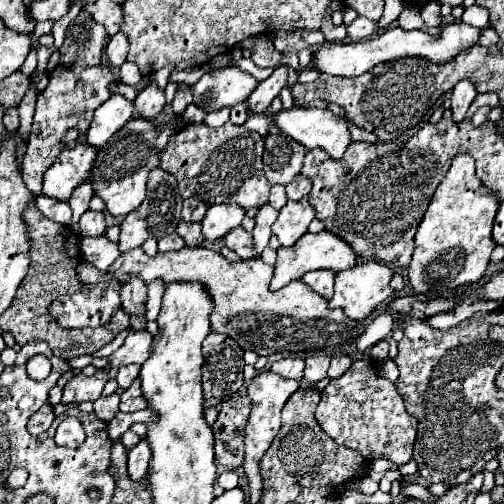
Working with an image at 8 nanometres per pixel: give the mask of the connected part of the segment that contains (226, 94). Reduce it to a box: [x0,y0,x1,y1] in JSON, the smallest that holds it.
[193,67,257,113]

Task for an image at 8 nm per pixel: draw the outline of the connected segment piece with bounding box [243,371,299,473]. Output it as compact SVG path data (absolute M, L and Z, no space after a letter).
M271 371L259 373L253 379L253 383L247 387L247 395L253 401L253 407L251 407L247 427L245 427L245 465L243 465L245 473L259 473L259 461L281 429L281 409L297 389L299 389L299 381L277 377Z

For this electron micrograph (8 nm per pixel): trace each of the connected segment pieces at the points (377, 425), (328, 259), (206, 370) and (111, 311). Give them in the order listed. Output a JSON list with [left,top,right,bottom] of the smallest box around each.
[[315,359,417,465],[269,231,357,291],[203,333,243,401],[49,281,121,329]]

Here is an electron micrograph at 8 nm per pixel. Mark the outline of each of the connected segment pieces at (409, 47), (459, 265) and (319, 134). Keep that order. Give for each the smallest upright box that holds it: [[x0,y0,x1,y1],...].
[[313,23,479,77],[407,153,497,297],[275,107,353,159]]

